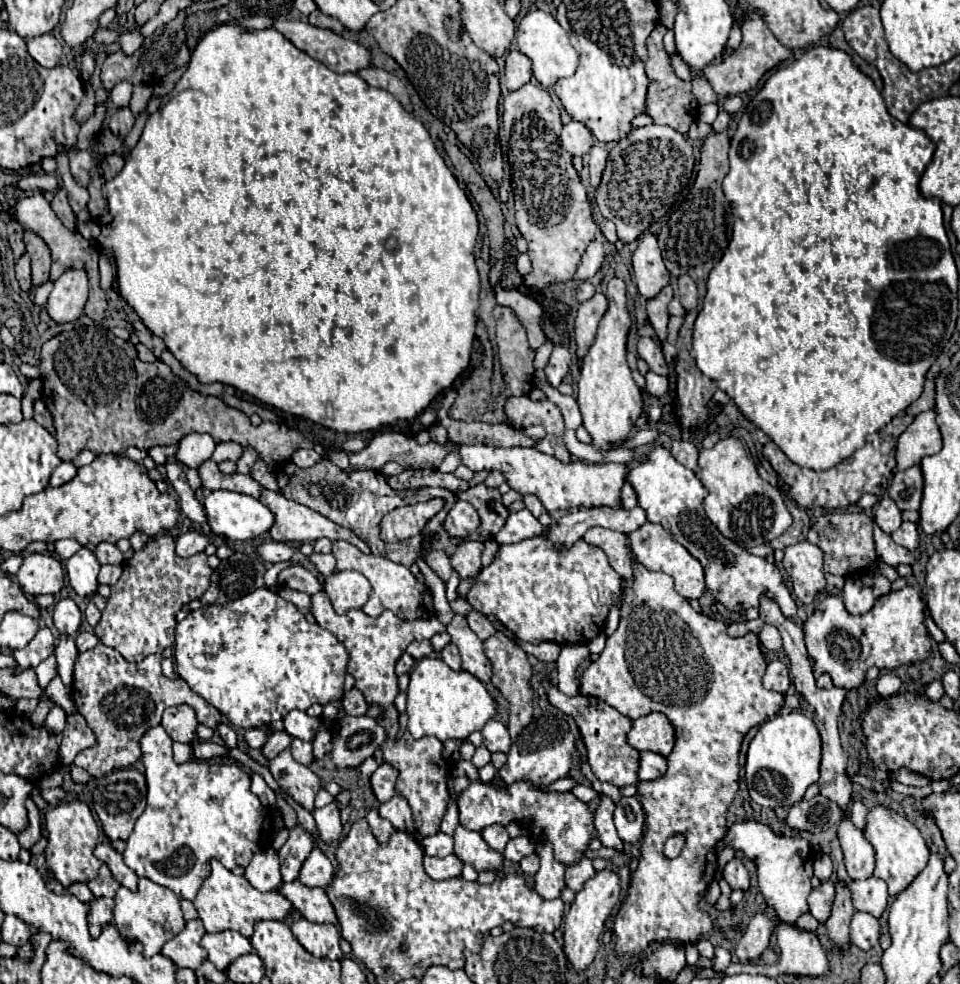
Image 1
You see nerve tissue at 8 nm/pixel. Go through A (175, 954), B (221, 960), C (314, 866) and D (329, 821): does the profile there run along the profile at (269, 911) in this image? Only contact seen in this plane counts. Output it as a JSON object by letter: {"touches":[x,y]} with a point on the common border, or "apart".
{"A":{"touches":[202,924]},"B":{"touches":[228,930]},"C":"apart","D":"apart"}

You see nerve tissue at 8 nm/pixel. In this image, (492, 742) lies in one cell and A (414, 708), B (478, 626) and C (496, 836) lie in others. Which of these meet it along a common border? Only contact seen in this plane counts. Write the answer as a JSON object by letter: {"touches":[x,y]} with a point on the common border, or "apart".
{"A":{"touches":[486,722]},"B":"apart","C":"apart"}

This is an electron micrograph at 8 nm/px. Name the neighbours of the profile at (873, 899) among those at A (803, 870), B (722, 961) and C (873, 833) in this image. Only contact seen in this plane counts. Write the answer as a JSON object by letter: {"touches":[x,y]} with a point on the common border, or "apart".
{"A":"apart","B":"apart","C":{"touches":[884,881]}}

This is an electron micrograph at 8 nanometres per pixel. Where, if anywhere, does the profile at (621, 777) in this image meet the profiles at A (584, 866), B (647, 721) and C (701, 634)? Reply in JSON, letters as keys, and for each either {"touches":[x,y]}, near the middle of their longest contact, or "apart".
{"A":"apart","B":{"touches":[628,742]},"C":{"touches":[608,704]}}

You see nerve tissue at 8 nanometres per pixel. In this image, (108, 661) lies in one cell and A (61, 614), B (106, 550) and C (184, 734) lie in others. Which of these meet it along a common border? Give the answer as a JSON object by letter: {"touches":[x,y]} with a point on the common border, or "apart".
{"A":"apart","B":"apart","C":{"touches":[181,704]}}

